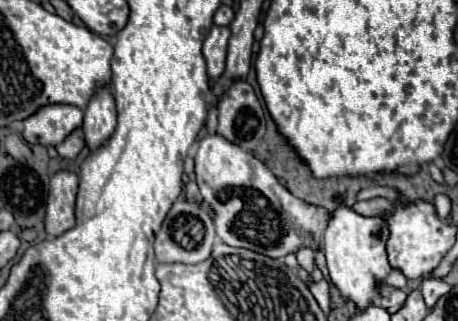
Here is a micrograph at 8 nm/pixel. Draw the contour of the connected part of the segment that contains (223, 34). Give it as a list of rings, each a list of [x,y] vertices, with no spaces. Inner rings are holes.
[[[212,26],[212,30],[208,32],[208,36],[204,40],[202,54],[204,54],[206,66],[208,66],[208,76],[212,80],[218,80],[224,74],[228,40],[230,40],[230,28],[228,26]]]

